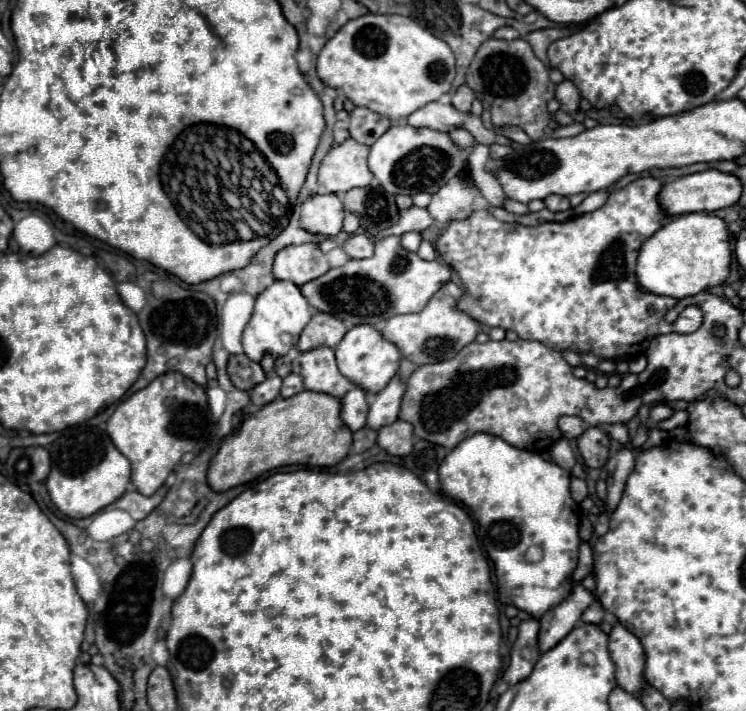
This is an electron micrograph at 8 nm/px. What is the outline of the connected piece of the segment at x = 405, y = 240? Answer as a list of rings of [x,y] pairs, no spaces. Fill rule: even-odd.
[[[404,233],[402,235],[402,247],[404,249],[408,249],[408,251],[418,251],[418,247],[420,247],[420,241],[422,241],[422,237],[420,237],[420,233]]]

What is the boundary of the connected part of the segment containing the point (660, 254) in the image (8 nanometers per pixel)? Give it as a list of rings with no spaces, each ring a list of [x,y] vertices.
[[[710,213],[680,215],[676,219],[668,219],[642,243],[638,251],[636,277],[638,283],[654,295],[684,299],[724,283],[730,273],[730,259],[730,231],[720,217]]]

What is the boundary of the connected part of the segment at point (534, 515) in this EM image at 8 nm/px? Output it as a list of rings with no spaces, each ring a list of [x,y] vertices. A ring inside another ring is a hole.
[[[476,433],[472,437],[466,437],[462,443],[458,443],[446,457],[444,461],[440,463],[440,469],[438,469],[438,477],[440,477],[440,486],[442,493],[458,501],[459,504],[465,505],[474,514],[474,517],[478,519],[480,523],[480,539],[484,543],[484,549],[488,553],[488,557],[494,561],[494,573],[496,573],[496,583],[498,583],[498,589],[500,589],[500,597],[506,597],[512,605],[516,605],[518,609],[526,611],[528,615],[532,615],[534,619],[540,619],[548,609],[552,609],[552,605],[560,603],[562,597],[568,593],[570,589],[570,573],[572,569],[576,567],[576,561],[578,561],[578,545],[580,545],[580,537],[578,537],[578,507],[574,503],[574,499],[570,497],[570,473],[546,459],[542,459],[538,453],[532,453],[532,451],[524,451],[524,449],[516,449],[512,447],[510,443],[506,443],[504,439],[496,437],[496,435],[490,435],[490,433]],[[530,545],[540,545],[544,549],[544,557],[542,561],[538,563],[528,563],[524,561],[524,551],[530,547]]]

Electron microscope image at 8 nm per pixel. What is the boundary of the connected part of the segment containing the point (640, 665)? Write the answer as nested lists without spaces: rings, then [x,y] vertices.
[[[614,621],[608,633],[608,651],[616,665],[616,681],[624,691],[638,695],[646,683],[644,679],[644,649],[636,635],[622,623]]]

